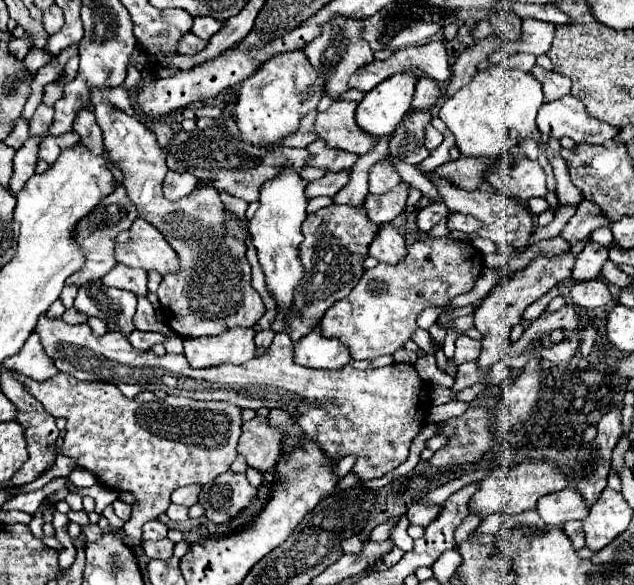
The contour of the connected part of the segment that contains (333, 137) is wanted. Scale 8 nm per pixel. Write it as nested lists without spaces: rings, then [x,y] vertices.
[[[335,101],[327,111],[315,119],[315,133],[331,149],[343,149],[355,155],[363,155],[373,149],[375,137],[363,133],[355,123],[355,101]]]

